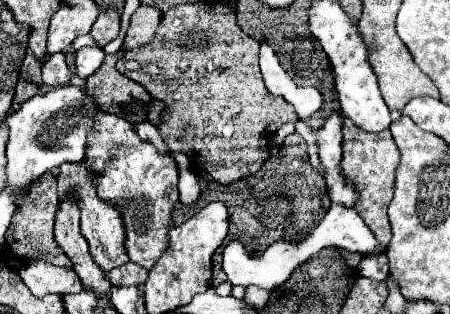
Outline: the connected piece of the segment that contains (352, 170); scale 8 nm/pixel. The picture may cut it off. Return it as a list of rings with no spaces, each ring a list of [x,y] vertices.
[[[344,117],[342,121],[342,175],[346,181],[350,181],[356,191],[358,191],[358,199],[356,199],[356,211],[362,215],[364,223],[372,229],[380,249],[376,249],[374,253],[368,253],[368,257],[372,255],[382,255],[388,247],[388,241],[392,237],[390,233],[390,223],[388,223],[388,215],[386,215],[386,207],[392,201],[394,195],[394,171],[396,165],[400,161],[400,151],[390,135],[390,131],[382,131],[382,133],[368,133],[362,131],[360,127],[356,127],[348,117]]]

